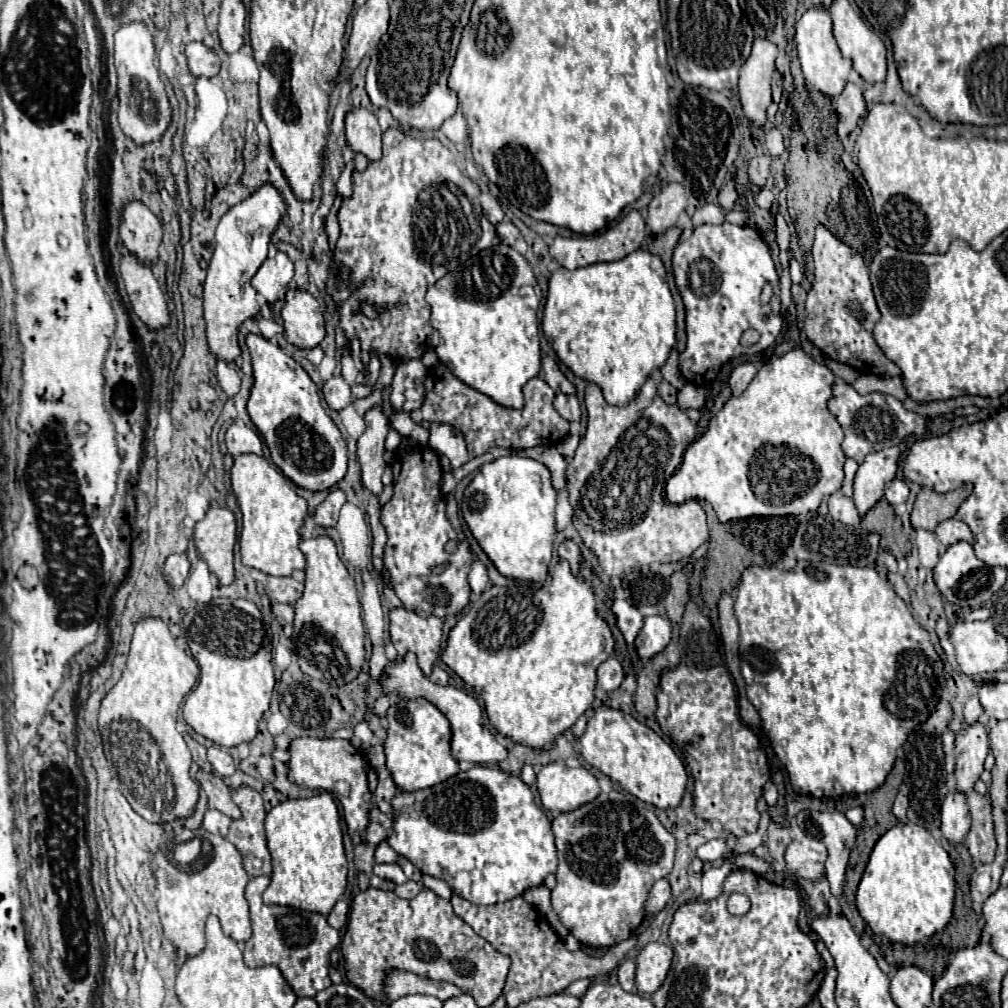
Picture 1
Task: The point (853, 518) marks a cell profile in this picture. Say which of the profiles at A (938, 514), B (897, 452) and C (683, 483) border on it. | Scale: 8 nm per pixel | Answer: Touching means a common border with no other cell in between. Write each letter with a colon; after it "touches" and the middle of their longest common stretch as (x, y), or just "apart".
A: apart
B: touches (856, 507)
C: touches (832, 494)

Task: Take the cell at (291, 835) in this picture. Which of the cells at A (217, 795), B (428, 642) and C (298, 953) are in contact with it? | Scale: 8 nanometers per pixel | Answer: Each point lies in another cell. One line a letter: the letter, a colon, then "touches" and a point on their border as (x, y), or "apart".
A: apart
B: apart
C: touches (286, 905)

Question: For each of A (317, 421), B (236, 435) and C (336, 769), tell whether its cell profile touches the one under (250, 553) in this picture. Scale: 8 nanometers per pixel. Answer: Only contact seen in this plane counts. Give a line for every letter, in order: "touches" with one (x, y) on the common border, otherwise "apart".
A: touches (283, 473)
B: touches (248, 453)
C: apart

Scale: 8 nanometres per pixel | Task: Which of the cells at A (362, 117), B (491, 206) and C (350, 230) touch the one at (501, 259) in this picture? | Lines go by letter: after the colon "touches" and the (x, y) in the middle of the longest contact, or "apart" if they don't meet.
A: apart
B: apart
C: touches (443, 276)

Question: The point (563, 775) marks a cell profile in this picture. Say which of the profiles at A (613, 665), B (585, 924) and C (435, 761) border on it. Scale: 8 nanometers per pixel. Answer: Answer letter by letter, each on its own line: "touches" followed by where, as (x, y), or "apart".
A: apart
B: touches (578, 807)
C: apart

